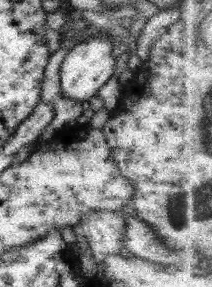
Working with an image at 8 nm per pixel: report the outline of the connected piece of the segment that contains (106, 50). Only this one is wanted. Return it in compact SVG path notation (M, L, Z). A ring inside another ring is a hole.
M102 33L102 36L75 44L70 53L60 63L60 87L62 97L84 101L97 95L98 90L104 87L114 73L116 59L113 55L114 42L117 41L109 34Z

